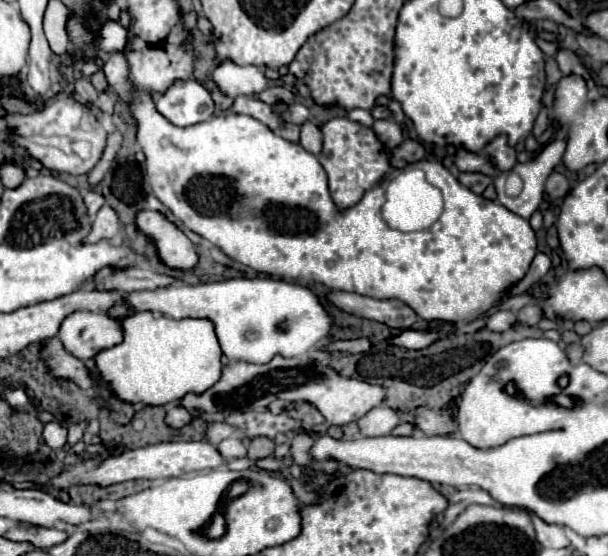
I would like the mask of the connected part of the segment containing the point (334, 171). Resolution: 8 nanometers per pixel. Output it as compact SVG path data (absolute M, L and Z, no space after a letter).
M336 117L322 125L322 137L324 137L324 147L322 153L318 155L330 183L330 193L338 209L350 209L356 205L362 195L372 189L380 179L386 175L390 169L390 159L388 151L384 145L378 141L376 133L370 127L364 127L360 123L354 123L346 117Z

